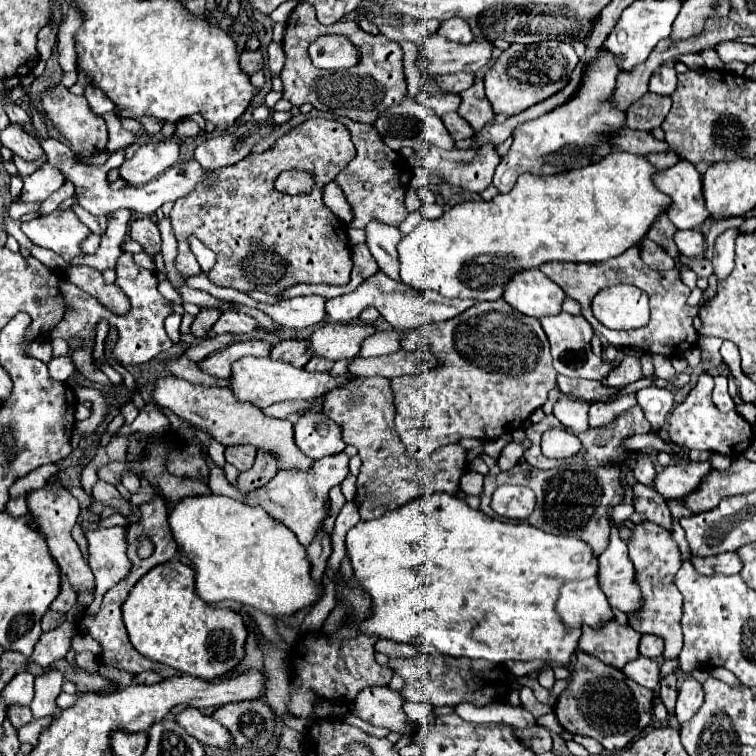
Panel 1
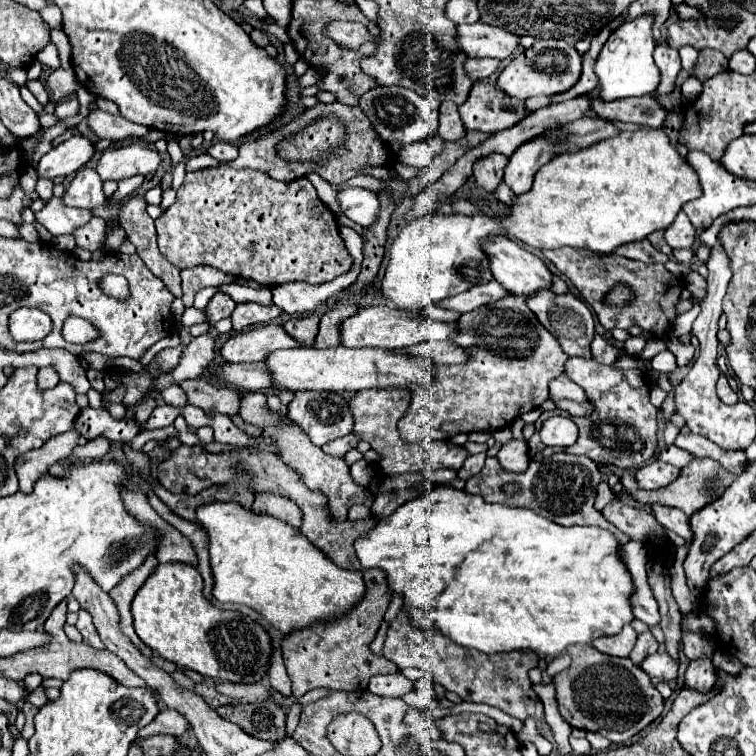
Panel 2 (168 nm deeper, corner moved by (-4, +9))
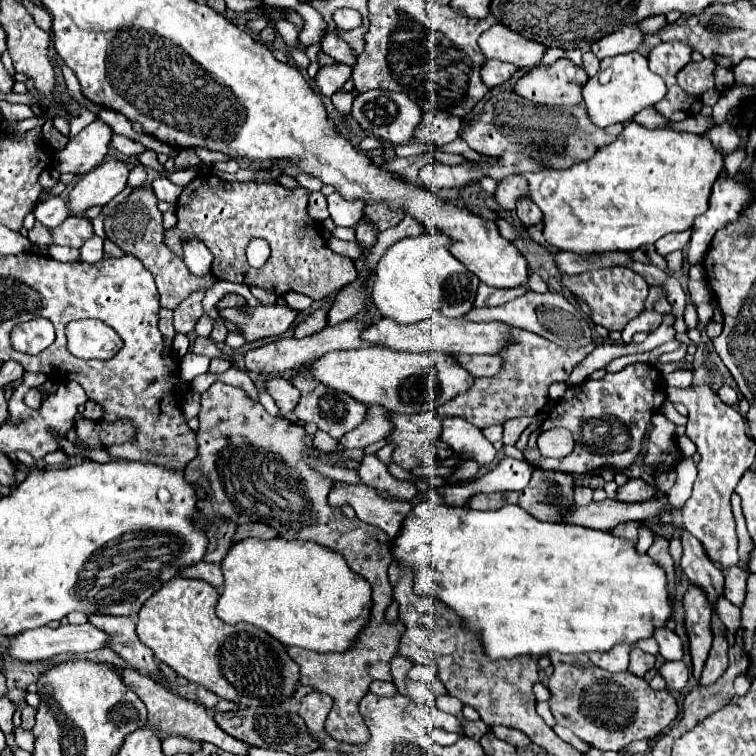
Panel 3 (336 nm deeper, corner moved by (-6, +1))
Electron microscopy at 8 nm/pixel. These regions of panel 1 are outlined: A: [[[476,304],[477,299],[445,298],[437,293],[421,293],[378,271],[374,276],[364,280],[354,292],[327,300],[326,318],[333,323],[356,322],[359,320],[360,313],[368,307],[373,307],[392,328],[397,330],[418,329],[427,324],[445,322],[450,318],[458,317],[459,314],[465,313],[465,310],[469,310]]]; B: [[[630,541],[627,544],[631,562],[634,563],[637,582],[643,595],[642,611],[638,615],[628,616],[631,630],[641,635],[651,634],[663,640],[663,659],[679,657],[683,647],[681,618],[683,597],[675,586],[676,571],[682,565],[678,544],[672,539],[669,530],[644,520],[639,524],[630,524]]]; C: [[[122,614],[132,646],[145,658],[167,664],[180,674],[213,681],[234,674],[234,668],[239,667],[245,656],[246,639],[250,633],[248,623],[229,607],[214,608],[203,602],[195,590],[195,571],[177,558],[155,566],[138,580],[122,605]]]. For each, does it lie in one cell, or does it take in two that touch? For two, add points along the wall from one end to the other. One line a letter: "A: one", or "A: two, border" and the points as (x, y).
A: one
B: one
C: one

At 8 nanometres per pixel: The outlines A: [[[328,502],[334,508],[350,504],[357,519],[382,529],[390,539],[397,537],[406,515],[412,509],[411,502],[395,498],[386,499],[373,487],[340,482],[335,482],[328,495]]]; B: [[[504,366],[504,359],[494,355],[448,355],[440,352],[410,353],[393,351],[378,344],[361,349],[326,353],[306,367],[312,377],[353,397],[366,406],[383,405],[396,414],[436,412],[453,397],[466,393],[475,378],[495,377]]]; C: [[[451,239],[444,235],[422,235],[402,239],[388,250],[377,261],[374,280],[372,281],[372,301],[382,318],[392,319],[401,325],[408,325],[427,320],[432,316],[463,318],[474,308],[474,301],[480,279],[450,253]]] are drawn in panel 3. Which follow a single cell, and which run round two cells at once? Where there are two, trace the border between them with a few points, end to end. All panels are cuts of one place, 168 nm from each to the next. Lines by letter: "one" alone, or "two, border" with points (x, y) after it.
A: one
B: two, border (455, 356), (454, 359), (475, 377)
C: one

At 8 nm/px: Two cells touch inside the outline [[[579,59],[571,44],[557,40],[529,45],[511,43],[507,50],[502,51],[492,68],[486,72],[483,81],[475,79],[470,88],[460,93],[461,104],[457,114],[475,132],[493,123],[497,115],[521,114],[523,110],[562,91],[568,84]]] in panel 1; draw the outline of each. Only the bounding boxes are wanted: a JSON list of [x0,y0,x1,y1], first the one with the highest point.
[[483,40,579,115],[457,79,497,132]]

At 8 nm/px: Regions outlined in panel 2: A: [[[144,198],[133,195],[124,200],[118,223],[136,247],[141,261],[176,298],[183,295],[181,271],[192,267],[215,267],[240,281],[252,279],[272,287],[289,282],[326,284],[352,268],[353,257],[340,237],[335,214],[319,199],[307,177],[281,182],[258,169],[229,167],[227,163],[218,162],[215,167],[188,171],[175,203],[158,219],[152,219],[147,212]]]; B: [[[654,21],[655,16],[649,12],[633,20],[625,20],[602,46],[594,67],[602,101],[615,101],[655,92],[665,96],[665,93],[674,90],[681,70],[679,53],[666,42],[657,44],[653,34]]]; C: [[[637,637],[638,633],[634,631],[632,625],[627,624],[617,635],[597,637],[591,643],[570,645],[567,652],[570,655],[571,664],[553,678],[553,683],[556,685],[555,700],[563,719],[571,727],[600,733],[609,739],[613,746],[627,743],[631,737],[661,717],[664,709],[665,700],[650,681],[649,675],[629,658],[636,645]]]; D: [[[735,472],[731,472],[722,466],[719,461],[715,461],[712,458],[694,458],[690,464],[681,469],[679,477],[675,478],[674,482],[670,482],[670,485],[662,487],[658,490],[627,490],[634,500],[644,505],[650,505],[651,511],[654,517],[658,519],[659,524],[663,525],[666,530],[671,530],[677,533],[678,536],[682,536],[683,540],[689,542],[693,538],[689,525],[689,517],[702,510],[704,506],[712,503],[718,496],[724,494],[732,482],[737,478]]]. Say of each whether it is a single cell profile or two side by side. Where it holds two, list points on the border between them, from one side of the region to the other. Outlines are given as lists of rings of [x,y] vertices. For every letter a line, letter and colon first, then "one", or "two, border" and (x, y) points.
A: two, border (155, 219), (154, 227), (158, 249), (180, 272)
B: two, border (657, 44), (653, 48), (652, 53), (653, 62), (659, 73), (656, 91)
C: two, border (590, 643), (600, 652), (604, 652), (607, 655), (628, 657)
D: two, border (651, 506), (654, 503), (673, 506), (678, 508), (688, 518)

